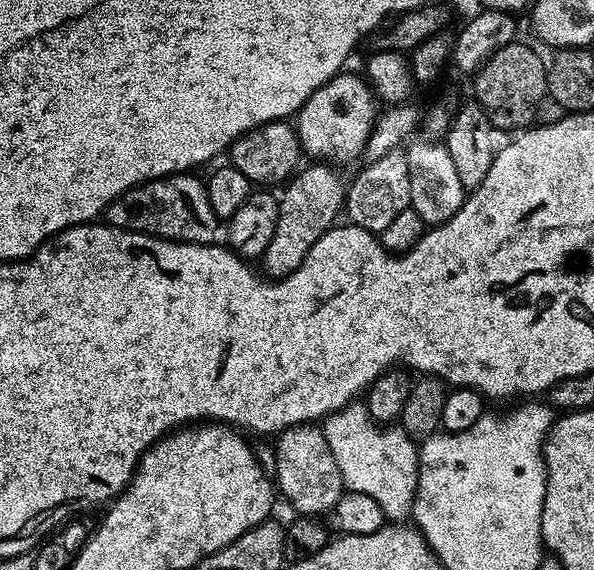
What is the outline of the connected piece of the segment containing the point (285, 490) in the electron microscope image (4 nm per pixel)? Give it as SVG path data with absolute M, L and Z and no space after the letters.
M315 423L294 424L290 428L284 429L279 433L276 444L276 472L274 471L274 480L280 495L285 496L294 507L297 513L320 518L331 513L332 507L335 506L341 496L344 495L346 489L344 487L344 479L338 470L338 462L334 462L334 454L330 454L330 442L326 442L323 427L317 426Z

